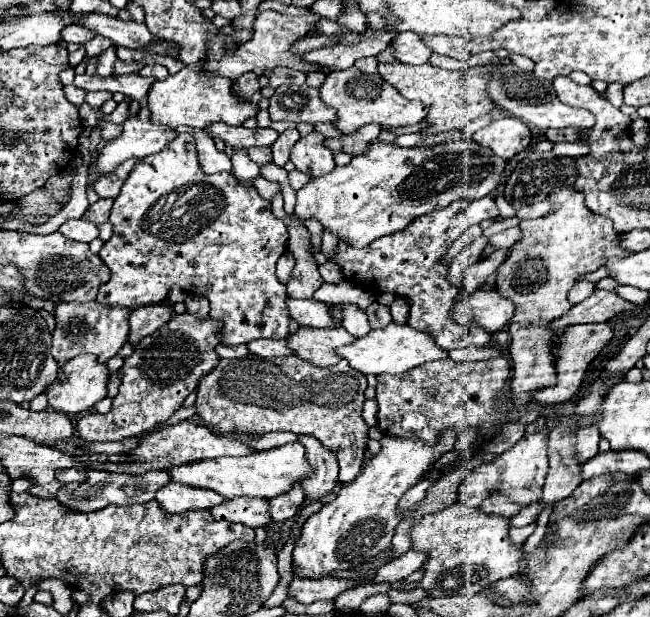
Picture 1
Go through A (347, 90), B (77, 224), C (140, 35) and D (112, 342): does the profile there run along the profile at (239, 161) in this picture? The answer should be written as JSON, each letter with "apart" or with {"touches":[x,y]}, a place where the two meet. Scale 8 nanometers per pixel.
{"A":"apart","B":"apart","C":"apart","D":"apart"}

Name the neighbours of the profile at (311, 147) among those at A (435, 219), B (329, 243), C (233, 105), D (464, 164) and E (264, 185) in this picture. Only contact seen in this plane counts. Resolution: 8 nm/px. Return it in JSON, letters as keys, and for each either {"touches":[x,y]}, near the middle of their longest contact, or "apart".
{"A":"apart","B":"apart","C":"apart","D":{"touches":[324,174]},"E":"apart"}

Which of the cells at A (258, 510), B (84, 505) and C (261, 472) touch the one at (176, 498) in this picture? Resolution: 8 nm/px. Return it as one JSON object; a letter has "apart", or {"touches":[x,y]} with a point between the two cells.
{"A":{"touches":[217,503]},"B":{"touches":[160,487]},"C":{"touches":[199,487]}}

